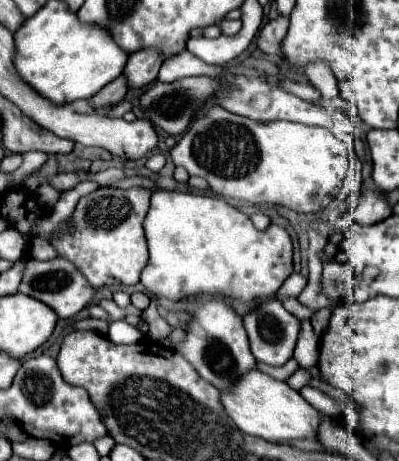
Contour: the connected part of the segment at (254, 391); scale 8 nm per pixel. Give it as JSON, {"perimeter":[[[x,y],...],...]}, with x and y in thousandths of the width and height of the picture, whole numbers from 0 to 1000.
{"perimeter":[[[649,803],[609,811],[574,855],[554,855],[554,872],[564,881],[564,894],[584,907],[584,915],[604,937],[624,946],[649,946],[669,959],[794,954],[794,933],[810,911],[810,898],[794,885],[784,885],[719,829],[684,824],[679,816]]]}

